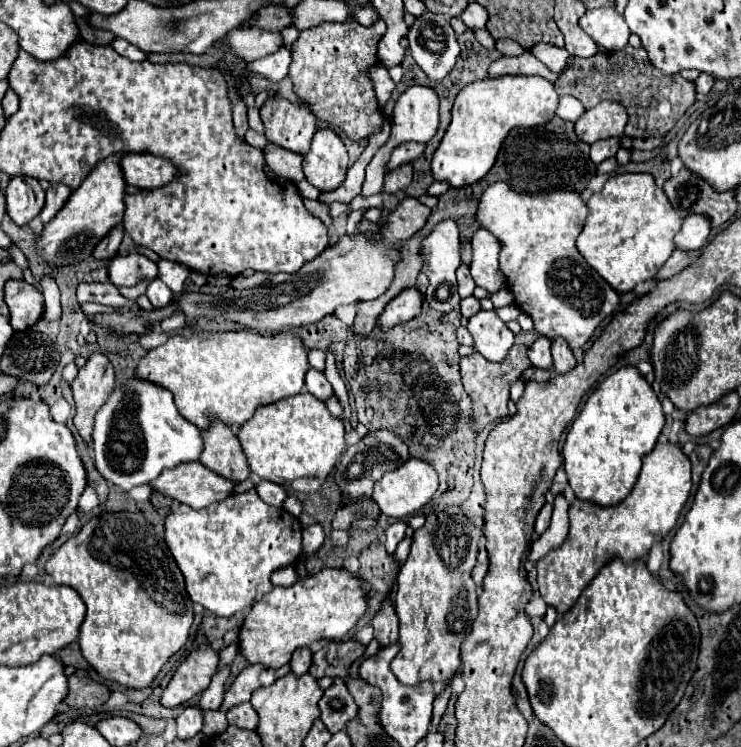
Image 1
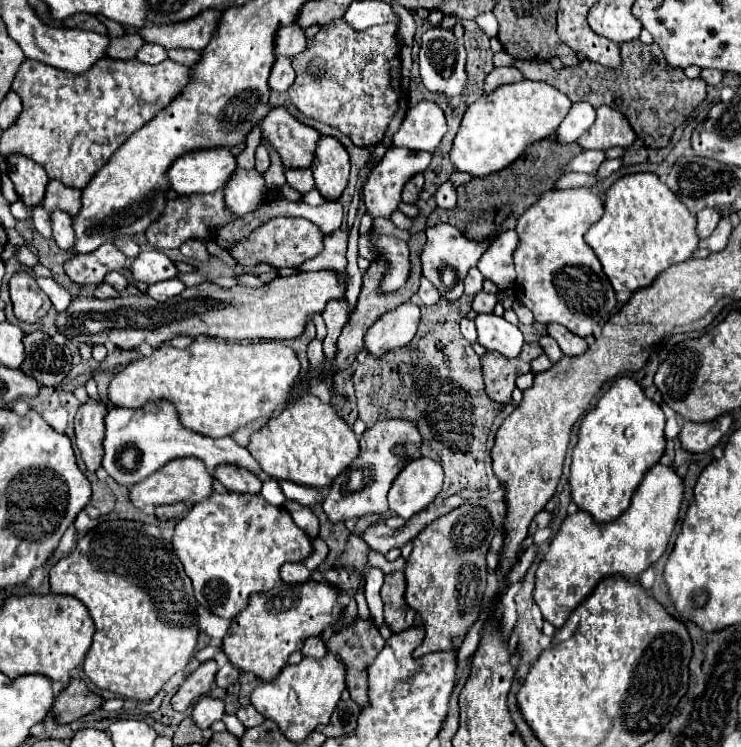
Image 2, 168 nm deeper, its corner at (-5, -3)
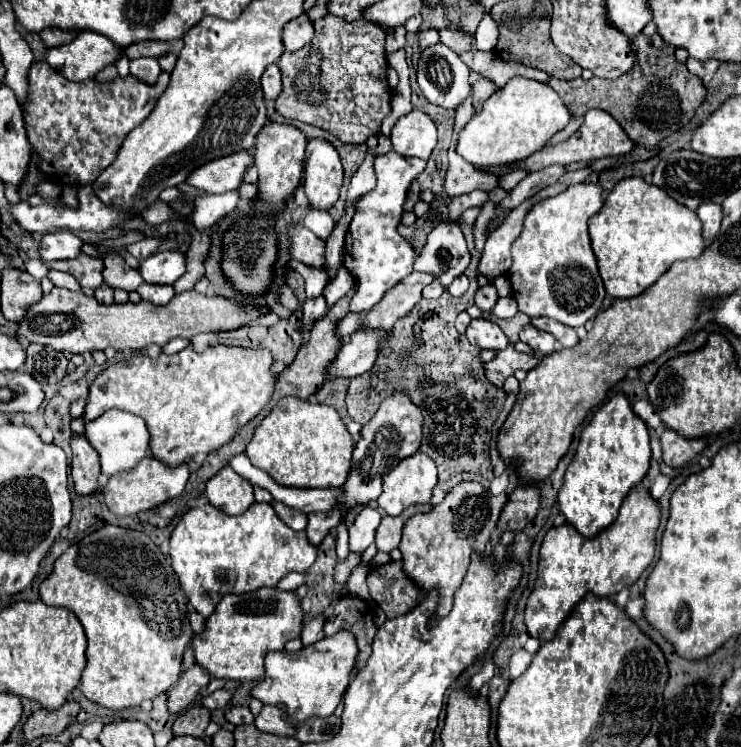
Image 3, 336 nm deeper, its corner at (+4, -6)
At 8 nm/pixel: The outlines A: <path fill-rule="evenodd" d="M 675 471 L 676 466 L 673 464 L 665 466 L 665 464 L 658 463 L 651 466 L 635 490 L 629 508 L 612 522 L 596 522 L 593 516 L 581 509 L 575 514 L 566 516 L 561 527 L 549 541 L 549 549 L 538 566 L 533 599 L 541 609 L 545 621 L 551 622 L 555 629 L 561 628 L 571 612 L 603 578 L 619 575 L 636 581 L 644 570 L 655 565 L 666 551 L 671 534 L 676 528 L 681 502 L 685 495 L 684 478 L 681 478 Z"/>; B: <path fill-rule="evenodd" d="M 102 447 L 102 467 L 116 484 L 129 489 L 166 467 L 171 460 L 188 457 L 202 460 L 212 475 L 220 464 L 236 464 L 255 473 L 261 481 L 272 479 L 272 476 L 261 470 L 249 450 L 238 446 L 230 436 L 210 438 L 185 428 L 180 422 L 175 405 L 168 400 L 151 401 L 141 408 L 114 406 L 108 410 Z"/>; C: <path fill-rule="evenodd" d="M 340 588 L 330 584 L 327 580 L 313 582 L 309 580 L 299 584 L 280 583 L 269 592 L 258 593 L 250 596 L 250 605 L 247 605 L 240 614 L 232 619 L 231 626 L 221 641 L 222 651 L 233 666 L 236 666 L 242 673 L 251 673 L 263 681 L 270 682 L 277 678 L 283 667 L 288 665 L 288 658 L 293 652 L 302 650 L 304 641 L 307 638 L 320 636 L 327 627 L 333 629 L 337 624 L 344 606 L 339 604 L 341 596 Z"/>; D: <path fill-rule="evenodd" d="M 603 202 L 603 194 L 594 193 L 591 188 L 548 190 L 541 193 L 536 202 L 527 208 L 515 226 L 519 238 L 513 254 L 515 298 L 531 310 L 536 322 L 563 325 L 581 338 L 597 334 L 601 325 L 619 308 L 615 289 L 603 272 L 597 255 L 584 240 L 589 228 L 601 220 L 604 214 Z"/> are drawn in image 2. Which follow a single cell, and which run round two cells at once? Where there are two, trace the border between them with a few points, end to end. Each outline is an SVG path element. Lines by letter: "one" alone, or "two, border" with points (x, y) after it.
A: one
B: one
C: one
D: one

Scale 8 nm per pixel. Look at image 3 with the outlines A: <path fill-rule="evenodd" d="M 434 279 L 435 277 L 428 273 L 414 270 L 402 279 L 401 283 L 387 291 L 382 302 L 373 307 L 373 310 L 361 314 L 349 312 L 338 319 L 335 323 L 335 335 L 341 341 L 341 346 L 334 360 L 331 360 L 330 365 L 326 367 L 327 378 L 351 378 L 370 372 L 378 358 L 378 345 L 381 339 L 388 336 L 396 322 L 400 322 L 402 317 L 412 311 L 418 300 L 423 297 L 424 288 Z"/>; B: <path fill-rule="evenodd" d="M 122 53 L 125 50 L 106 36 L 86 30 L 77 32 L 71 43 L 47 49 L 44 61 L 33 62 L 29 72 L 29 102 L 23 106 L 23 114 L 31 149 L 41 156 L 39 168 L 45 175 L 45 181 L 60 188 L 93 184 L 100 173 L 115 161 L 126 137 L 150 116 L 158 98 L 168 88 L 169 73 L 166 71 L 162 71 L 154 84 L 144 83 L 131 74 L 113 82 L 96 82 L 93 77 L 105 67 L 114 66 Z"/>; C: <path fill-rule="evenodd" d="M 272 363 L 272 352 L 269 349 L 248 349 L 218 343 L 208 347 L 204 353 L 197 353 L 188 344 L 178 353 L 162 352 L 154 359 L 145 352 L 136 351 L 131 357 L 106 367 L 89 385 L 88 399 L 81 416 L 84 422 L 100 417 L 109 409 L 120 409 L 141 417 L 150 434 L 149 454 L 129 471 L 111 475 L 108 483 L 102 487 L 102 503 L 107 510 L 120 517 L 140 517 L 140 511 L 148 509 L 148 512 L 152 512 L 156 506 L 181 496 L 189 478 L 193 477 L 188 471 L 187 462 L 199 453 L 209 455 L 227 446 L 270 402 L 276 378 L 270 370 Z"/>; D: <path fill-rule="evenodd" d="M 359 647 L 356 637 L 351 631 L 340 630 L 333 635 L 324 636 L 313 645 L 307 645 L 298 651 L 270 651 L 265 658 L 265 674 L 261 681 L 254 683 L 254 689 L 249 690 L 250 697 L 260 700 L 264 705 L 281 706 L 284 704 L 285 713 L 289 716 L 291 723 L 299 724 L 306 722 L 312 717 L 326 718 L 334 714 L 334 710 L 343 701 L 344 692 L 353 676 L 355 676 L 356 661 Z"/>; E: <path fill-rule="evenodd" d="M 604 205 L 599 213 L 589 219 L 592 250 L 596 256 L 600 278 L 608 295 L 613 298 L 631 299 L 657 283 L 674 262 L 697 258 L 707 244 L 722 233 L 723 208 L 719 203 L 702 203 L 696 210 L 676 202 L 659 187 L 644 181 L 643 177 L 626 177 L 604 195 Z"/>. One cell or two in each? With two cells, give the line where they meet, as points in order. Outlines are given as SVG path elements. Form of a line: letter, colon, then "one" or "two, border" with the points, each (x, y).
A: two, border (388, 332), (382, 329), (360, 329), (342, 344)
B: two, border (44, 60), (70, 80), (79, 81), (92, 78)
C: two, border (148, 455), (169, 467), (183, 463), (186, 464)
D: one
E: two, border (696, 210), (695, 213), (702, 225), (702, 236), (707, 243)

